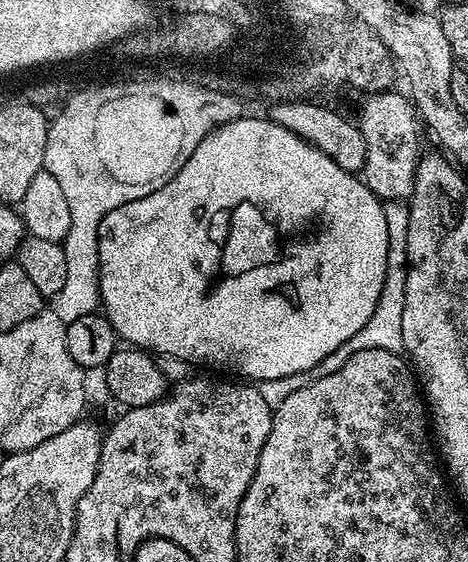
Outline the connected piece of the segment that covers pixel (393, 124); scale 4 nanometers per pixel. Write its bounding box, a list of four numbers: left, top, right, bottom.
[359,89,423,201]

